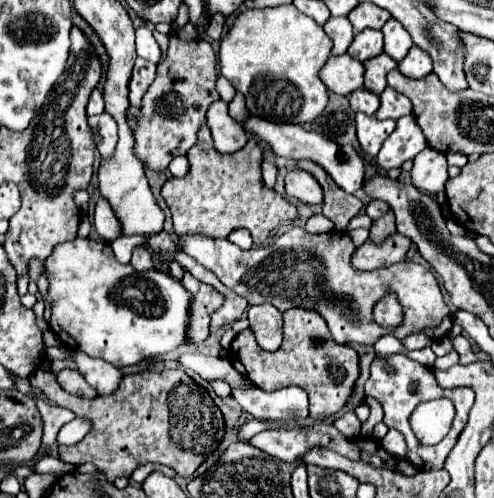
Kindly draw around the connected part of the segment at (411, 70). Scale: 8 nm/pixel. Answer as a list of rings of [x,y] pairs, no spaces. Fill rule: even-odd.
[[[411,47],[407,57],[397,65],[397,69],[405,75],[405,77],[411,77],[411,79],[421,79],[421,77],[427,77],[433,69],[431,65],[431,59],[429,55],[425,55],[425,51],[421,51],[419,47]]]

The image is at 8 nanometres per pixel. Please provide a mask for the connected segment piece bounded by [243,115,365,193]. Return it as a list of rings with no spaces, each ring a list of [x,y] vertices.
[[[249,115],[245,121],[243,121],[243,129],[249,133],[249,135],[255,135],[259,137],[261,141],[265,141],[271,151],[275,155],[281,155],[281,157],[289,157],[289,159],[311,159],[315,163],[319,163],[327,173],[329,177],[345,191],[345,193],[355,193],[357,189],[363,187],[363,177],[365,177],[365,165],[363,165],[363,159],[357,155],[357,151],[349,145],[337,145],[335,141],[331,139],[325,139],[323,135],[315,133],[315,131],[305,131],[301,125],[297,123],[273,123],[273,121],[265,121],[261,117],[255,117],[255,115]]]

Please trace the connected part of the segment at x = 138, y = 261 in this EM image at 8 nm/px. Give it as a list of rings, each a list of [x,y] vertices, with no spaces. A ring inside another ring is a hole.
[[[135,247],[133,257],[131,257],[131,265],[137,267],[137,271],[147,271],[149,267],[155,267],[153,255],[145,247]]]

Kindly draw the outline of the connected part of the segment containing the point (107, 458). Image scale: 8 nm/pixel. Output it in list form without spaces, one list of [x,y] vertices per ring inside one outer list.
[[[35,371],[29,377],[33,389],[41,389],[49,401],[55,405],[71,409],[75,415],[87,419],[91,423],[91,431],[71,447],[59,447],[59,459],[65,463],[71,463],[73,467],[81,463],[93,463],[97,469],[101,469],[109,481],[117,477],[129,477],[131,471],[143,463],[167,463],[167,467],[175,469],[181,477],[191,477],[195,469],[213,453],[213,449],[223,439],[225,427],[223,427],[223,415],[213,405],[213,399],[209,399],[209,393],[199,387],[185,371],[147,371],[141,375],[125,375],[111,395],[99,395],[95,399],[83,399],[77,395],[71,395],[63,391],[57,383],[57,375],[51,371]]]

